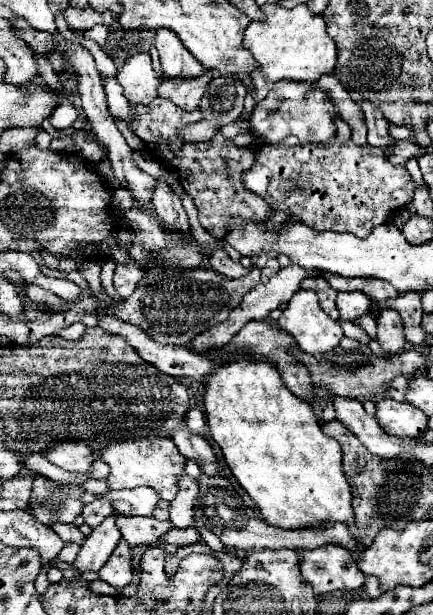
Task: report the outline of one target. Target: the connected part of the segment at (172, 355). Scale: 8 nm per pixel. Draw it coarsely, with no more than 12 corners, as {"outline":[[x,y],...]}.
{"outline":[[98,317],[136,353],[172,377],[206,379],[214,361],[188,347],[166,347],[140,327]]}

